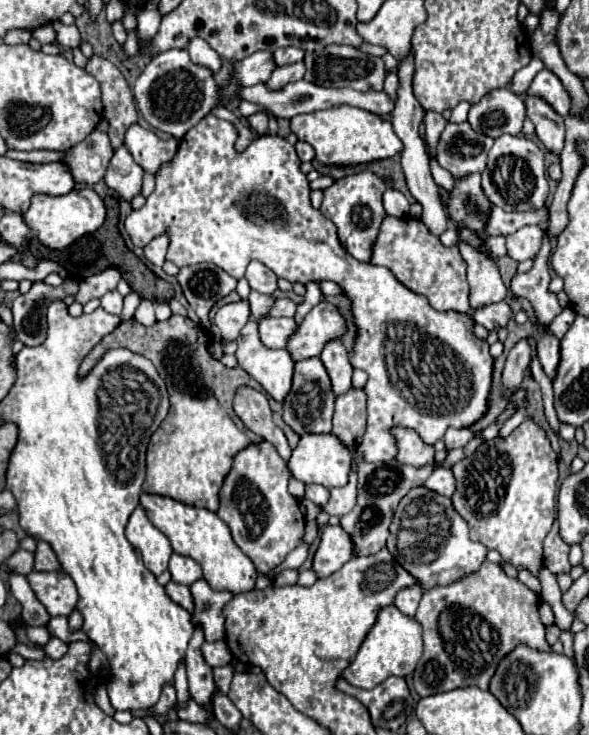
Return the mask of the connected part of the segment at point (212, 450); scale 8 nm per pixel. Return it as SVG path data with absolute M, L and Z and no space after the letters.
M172 315L166 321L156 321L152 327L144 327L136 319L128 319L94 347L94 351L82 361L80 371L86 375L86 371L90 371L90 367L94 367L94 363L102 357L102 353L112 347L126 347L154 363L160 377L166 381L170 393L170 411L158 427L158 433L154 433L148 443L144 491L216 511L222 479L226 477L226 471L230 471L226 463L232 463L234 455L246 447L246 443L252 443L258 437L240 431L230 415L220 407L214 393L206 387L200 363L194 357L198 337L200 325L190 317Z

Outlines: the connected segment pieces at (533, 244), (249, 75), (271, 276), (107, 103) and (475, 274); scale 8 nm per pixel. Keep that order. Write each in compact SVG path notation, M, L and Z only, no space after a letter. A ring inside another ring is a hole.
M526 225L506 237L508 255L516 261L534 259L540 245L542 245L542 227L540 225Z
M256 51L254 55L246 57L244 61L234 63L234 77L230 77L228 87L222 89L222 105L226 105L230 97L236 97L238 81L246 87L250 87L254 83L264 83L270 79L274 69L276 69L276 63L274 63L274 57L270 51Z
M252 261L246 269L246 279L250 283L252 289L260 291L260 293L266 293L266 295L272 295L276 291L276 273L272 269L268 269L264 263L260 261Z
M100 55L88 57L88 63L84 69L100 83L104 117L110 123L108 137L112 141L112 147L118 149L124 145L124 135L126 135L128 127L138 121L132 91L130 91L126 79L122 77L120 69L114 67L108 59L104 59Z
M460 243L460 253L468 263L470 309L480 309L484 305L504 301L508 289L502 283L502 277L494 261L484 253L474 251L472 247L466 247L466 243Z

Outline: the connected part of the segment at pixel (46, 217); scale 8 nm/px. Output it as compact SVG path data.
M74 189L66 195L52 197L52 195L34 195L30 209L24 213L26 225L32 229L32 233L50 249L64 249L72 245L76 239L80 239L86 233L96 231L106 217L106 207L102 197L94 189Z

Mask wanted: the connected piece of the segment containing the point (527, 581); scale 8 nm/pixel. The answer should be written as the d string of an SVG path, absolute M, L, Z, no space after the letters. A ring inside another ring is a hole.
M520 569L520 571L518 571L518 579L520 579L526 587L530 587L532 591L538 591L538 593L540 593L540 581L538 581L538 577L534 577L528 569Z

